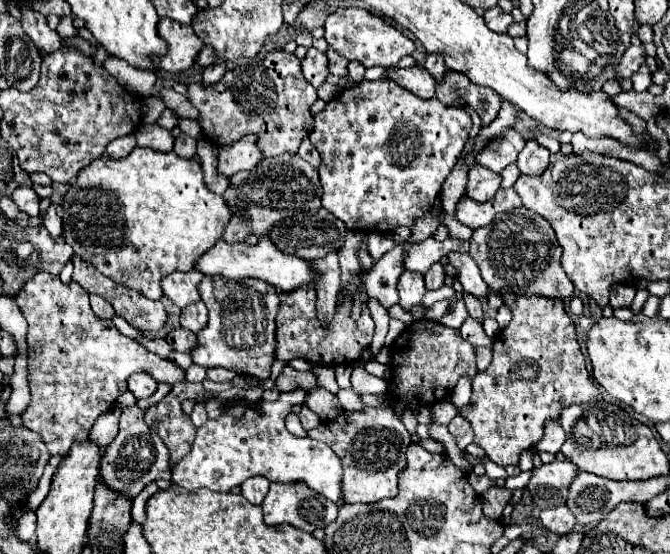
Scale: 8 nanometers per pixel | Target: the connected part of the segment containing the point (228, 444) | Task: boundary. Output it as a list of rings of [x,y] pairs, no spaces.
[[[304,390],[280,394],[276,402],[244,404],[232,402],[216,420],[208,420],[198,428],[192,450],[172,466],[172,482],[184,490],[208,488],[214,492],[230,492],[252,476],[264,476],[270,482],[302,482],[332,502],[342,502],[342,466],[340,458],[326,444],[312,438],[296,438],[286,430],[286,416],[294,404],[302,404]]]

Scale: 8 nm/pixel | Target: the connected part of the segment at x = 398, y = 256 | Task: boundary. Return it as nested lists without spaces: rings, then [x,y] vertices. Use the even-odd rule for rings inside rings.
[[[396,246],[396,250],[390,250],[384,258],[374,262],[374,268],[368,274],[362,274],[362,288],[368,296],[378,298],[384,308],[390,308],[398,304],[396,284],[402,272],[402,246]]]

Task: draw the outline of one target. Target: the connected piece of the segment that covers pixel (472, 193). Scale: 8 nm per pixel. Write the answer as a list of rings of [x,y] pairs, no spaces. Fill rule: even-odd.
[[[470,168],[466,196],[476,202],[488,202],[496,196],[500,188],[500,174],[494,174],[486,168]]]

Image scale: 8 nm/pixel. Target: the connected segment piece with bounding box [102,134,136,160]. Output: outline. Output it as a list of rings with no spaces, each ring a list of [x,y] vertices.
[[[128,134],[128,136],[124,136],[124,138],[114,140],[114,142],[110,144],[110,148],[106,148],[106,152],[104,152],[102,156],[118,160],[118,158],[128,156],[128,154],[130,154],[130,150],[132,150],[134,146],[136,146],[136,136],[134,136],[134,134]]]

